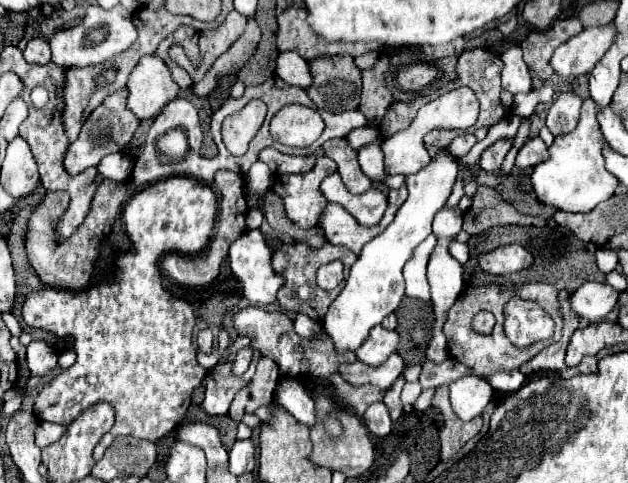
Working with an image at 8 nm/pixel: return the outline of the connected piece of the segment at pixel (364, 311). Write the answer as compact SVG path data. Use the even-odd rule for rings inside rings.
M441 150L437 156L429 162L423 172L417 172L413 176L407 176L407 190L409 198L399 208L395 220L377 234L369 244L363 246L357 262L351 266L349 278L341 290L341 294L333 300L327 314L323 316L321 324L323 330L331 336L335 352L347 354L357 352L361 344L369 338L369 330L385 316L389 316L405 296L405 282L401 276L401 270L405 262L411 258L411 252L417 244L421 244L431 234L431 222L435 214L445 206L453 186L457 180L457 162L447 152Z

